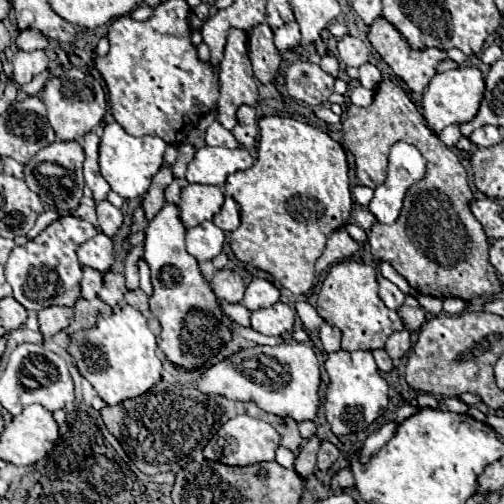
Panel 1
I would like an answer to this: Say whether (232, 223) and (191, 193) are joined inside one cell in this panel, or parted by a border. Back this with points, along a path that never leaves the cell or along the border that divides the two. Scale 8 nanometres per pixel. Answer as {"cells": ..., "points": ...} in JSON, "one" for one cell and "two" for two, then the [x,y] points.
{"cells":"two","points":[[212,221],[214,219],[214,216],[222,209],[222,204],[225,200],[225,195]]}

